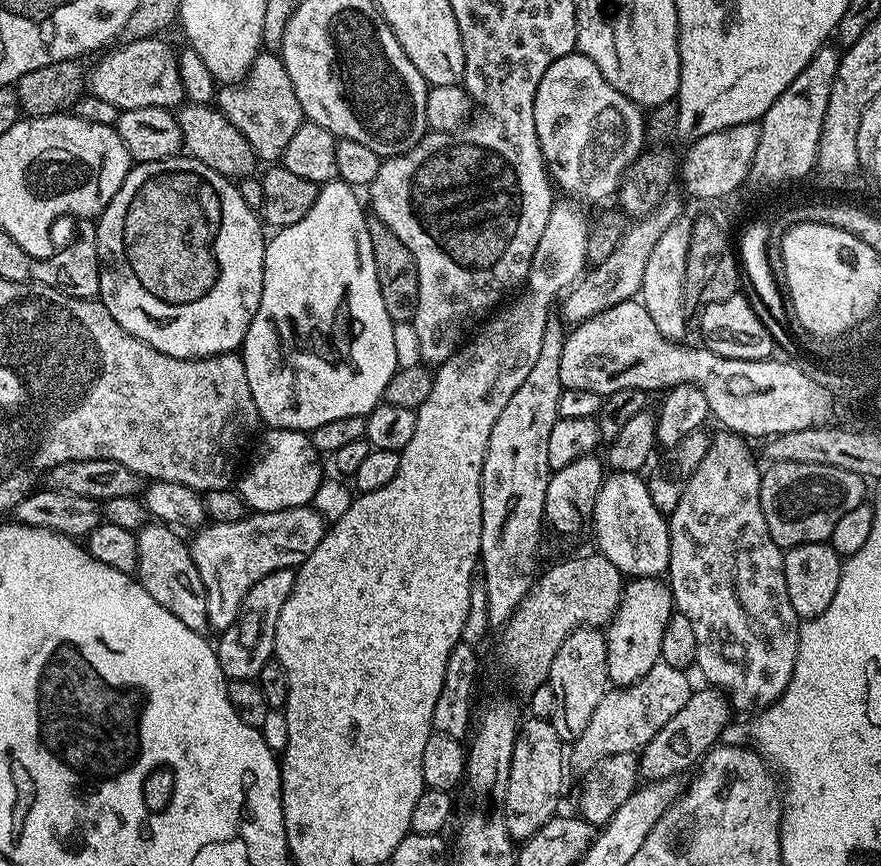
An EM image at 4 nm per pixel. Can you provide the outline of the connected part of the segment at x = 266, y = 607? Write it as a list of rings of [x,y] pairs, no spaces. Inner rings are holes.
[[[291,568],[274,570],[274,574],[266,574],[262,582],[254,582],[254,586],[246,594],[240,607],[238,618],[226,629],[223,629],[220,644],[215,645],[216,657],[229,680],[256,680],[262,666],[273,659],[276,651],[276,627],[278,614],[282,614],[282,606],[288,600],[290,590],[294,590],[296,573]]]

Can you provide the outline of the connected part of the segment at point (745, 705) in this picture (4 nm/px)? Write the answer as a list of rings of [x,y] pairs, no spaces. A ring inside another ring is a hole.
[[[727,430],[717,431],[717,436],[711,437],[706,458],[698,462],[698,470],[686,482],[686,490],[682,490],[682,499],[678,506],[667,517],[669,528],[669,566],[666,573],[666,583],[672,590],[672,603],[675,611],[686,614],[690,618],[694,638],[698,638],[696,647],[695,667],[705,676],[711,687],[725,693],[729,705],[740,712],[747,714],[759,714],[765,708],[769,708],[775,700],[786,690],[790,682],[790,674],[794,674],[794,662],[798,658],[798,646],[800,645],[800,625],[802,623],[797,616],[794,606],[790,606],[790,594],[786,590],[786,574],[784,573],[784,552],[776,545],[770,534],[770,526],[766,526],[766,518],[762,514],[762,502],[760,501],[760,477],[761,465],[756,465],[752,452],[748,449],[749,441],[739,436],[736,432]]]

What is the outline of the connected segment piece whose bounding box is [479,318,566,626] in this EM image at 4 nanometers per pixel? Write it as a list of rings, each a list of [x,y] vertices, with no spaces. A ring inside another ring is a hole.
[[[549,319],[546,334],[542,334],[542,350],[538,362],[530,369],[526,382],[498,414],[494,430],[490,430],[490,442],[486,446],[486,458],[482,466],[482,546],[479,567],[486,590],[488,622],[503,626],[514,610],[526,598],[538,575],[536,551],[540,548],[540,527],[545,527],[544,507],[546,486],[550,469],[547,451],[551,430],[558,414],[558,398],[562,391],[560,363],[565,329],[561,321]]]

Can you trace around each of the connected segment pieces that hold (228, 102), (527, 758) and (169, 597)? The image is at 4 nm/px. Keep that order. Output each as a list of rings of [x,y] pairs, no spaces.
[[[261,50],[257,54],[242,86],[221,87],[215,103],[220,113],[242,134],[242,138],[250,142],[261,161],[279,161],[286,150],[286,142],[294,138],[294,130],[298,130],[298,126],[305,121],[298,94],[294,94],[294,86],[290,82],[290,74],[286,74],[283,60],[272,50]]]
[[[528,718],[525,724],[523,721],[519,725],[510,762],[510,782],[506,786],[504,799],[506,830],[513,841],[529,840],[557,815],[560,791],[564,788],[564,764],[566,768],[566,748],[551,720]]]
[[[145,523],[144,527],[136,532],[138,542],[136,572],[140,584],[148,591],[150,598],[154,598],[154,602],[166,606],[166,610],[170,610],[170,614],[174,614],[174,618],[178,618],[182,626],[204,634],[210,628],[206,614],[206,590],[202,574],[198,574],[198,566],[194,566],[191,547],[179,534],[181,535],[175,527],[167,524]]]

